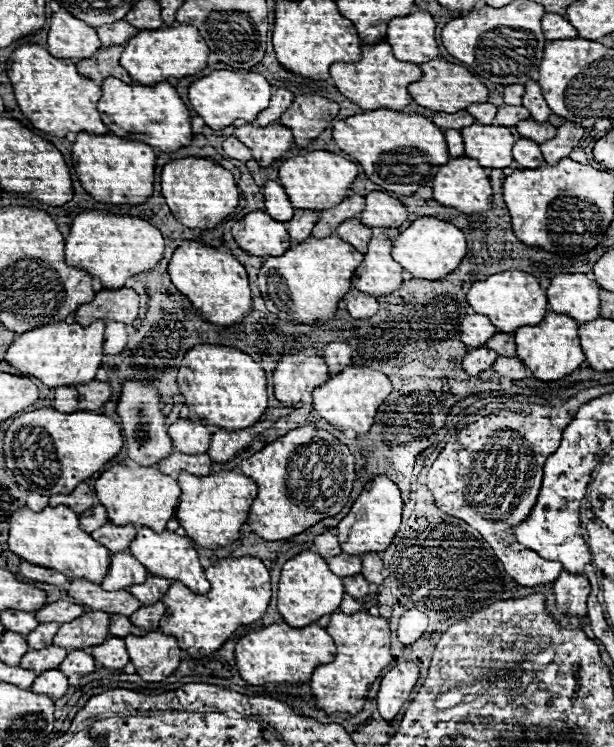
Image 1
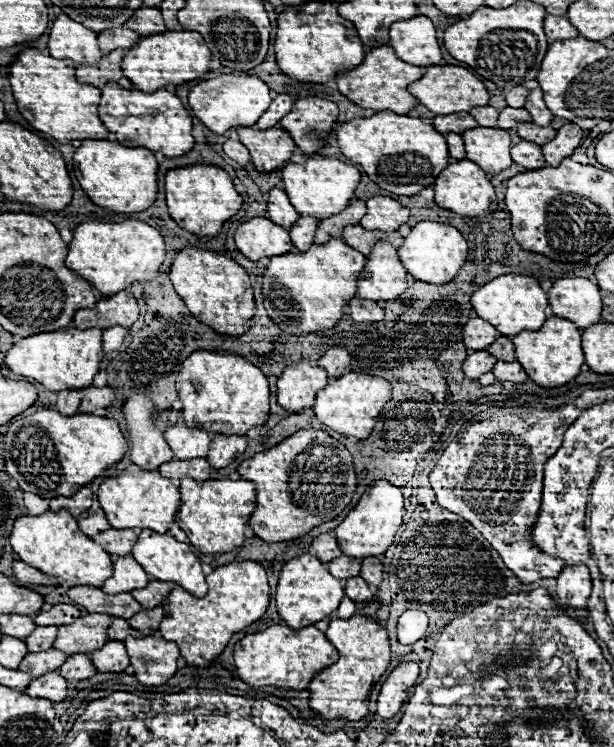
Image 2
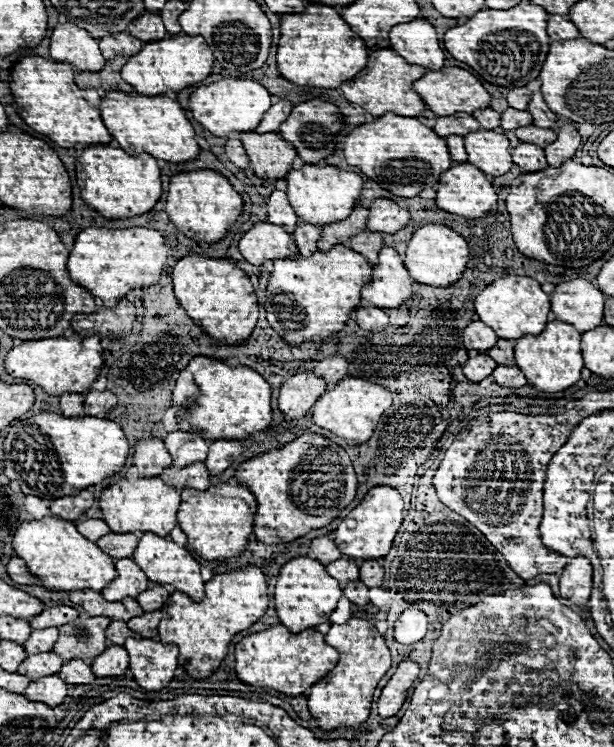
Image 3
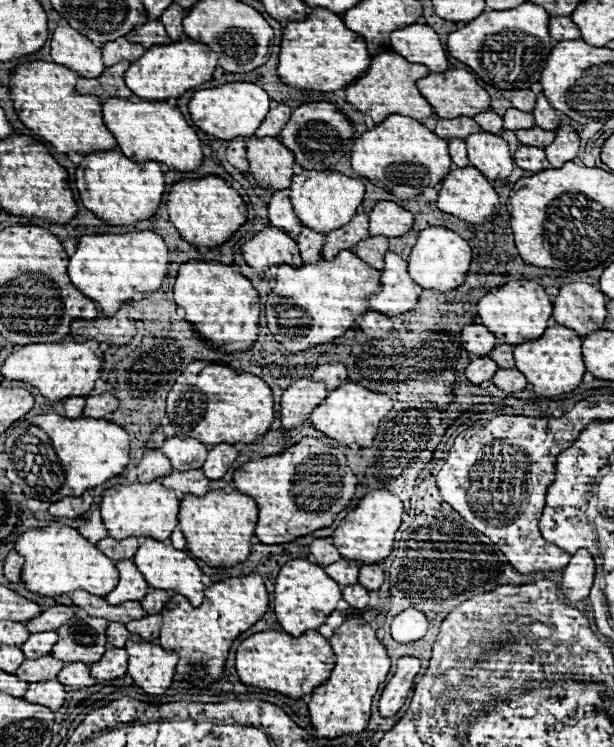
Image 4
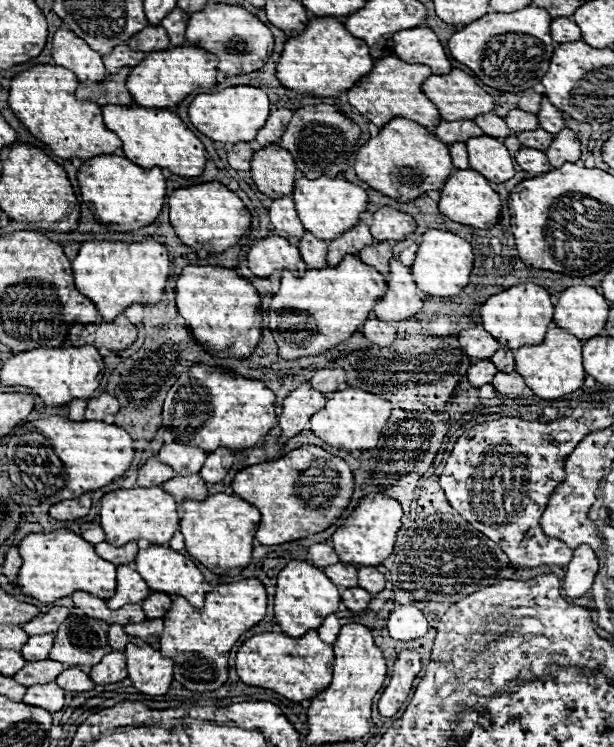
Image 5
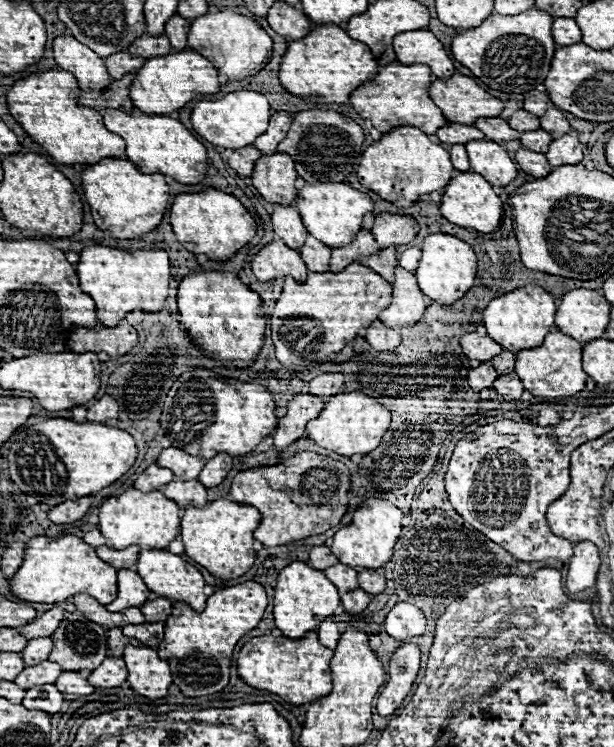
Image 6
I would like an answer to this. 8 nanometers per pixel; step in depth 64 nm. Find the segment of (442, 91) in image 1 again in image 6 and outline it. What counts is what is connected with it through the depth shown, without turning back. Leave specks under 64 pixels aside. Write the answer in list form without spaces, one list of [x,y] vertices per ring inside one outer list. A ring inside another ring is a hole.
[[[456,72],[454,76],[446,80],[434,80],[428,88],[430,98],[434,104],[442,110],[448,122],[458,122],[458,124],[474,124],[476,118],[498,118],[502,112],[502,100],[490,96],[486,90],[482,90],[472,78]]]

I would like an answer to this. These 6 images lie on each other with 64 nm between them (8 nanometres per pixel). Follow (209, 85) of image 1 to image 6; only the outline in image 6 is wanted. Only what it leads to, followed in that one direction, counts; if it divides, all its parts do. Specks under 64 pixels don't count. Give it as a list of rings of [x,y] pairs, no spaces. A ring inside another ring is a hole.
[[[236,90],[236,92],[224,94],[222,98],[216,98],[216,100],[196,102],[190,120],[192,120],[194,130],[202,138],[212,142],[214,146],[236,150],[236,148],[244,148],[244,146],[254,144],[256,136],[266,132],[266,124],[270,120],[270,104],[262,92]]]

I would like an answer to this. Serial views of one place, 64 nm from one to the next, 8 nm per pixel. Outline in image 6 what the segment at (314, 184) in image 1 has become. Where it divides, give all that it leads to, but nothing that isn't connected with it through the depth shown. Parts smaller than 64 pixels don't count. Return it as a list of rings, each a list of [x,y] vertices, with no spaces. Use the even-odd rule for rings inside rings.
[[[306,182],[304,188],[298,190],[296,204],[306,230],[328,246],[348,244],[350,238],[354,238],[354,232],[362,228],[364,214],[372,212],[372,200],[364,192],[344,182],[314,182],[314,184]]]

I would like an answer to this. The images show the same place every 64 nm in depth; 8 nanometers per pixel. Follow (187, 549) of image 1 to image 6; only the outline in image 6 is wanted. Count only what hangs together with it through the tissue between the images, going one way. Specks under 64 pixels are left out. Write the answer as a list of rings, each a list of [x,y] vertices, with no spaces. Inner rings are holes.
[[[140,550],[140,558],[138,558],[138,564],[136,564],[136,570],[138,574],[142,576],[142,580],[146,582],[146,586],[156,594],[156,596],[164,596],[164,598],[170,598],[170,600],[182,600],[182,602],[188,602],[194,610],[202,612],[204,610],[204,604],[206,604],[206,594],[204,594],[204,578],[202,574],[192,566],[188,564],[186,560],[182,560],[178,554],[172,554],[168,550]]]

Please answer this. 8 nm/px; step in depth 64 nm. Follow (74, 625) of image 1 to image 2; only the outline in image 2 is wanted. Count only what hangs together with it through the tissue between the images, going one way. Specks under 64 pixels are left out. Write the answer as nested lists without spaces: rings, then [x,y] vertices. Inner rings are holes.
[[[84,614],[74,624],[60,626],[54,648],[72,654],[90,654],[102,644],[106,644],[108,636],[106,630],[112,622],[112,616],[98,616],[98,614]]]

